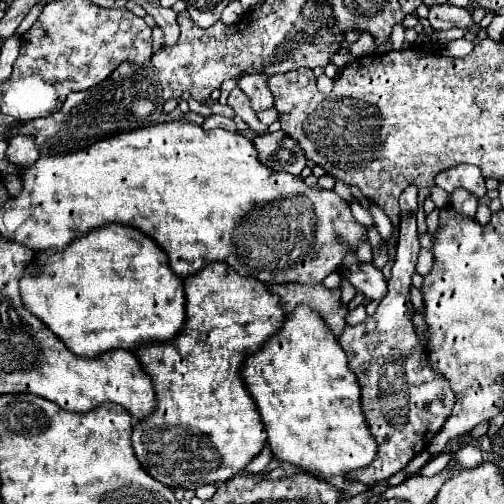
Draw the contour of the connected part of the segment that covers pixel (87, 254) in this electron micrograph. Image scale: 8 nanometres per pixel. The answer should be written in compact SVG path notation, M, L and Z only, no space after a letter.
M110 224L94 228L90 234L76 238L66 250L42 250L36 252L34 260L20 278L20 296L24 306L34 312L64 344L78 356L94 358L102 352L124 348L134 350L142 344L168 342L184 324L184 290L182 280L170 272L168 256L142 232Z

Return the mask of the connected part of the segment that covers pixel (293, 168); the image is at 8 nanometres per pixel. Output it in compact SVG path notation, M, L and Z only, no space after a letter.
M282 130L268 132L252 138L252 144L258 152L258 160L274 172L300 174L306 166L306 158L298 142L286 136Z

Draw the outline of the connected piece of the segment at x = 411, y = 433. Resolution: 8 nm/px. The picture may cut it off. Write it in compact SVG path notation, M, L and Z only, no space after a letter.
M410 186L400 196L400 240L396 246L396 262L388 280L388 294L380 302L374 316L358 326L346 326L338 342L348 356L348 366L356 374L362 396L362 410L370 434L378 442L378 454L370 466L354 470L344 478L350 482L372 484L400 472L416 454L420 454L432 436L444 426L452 412L456 396L430 362L426 348L416 336L412 324L414 308L410 304L410 276L414 274L420 242L416 230L416 188Z

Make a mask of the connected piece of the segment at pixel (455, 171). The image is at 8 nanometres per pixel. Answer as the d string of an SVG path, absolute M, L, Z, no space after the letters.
M460 164L450 170L442 171L436 176L435 183L440 188L444 188L446 192L452 192L456 188L466 188L476 198L482 198L486 194L486 184L484 184L480 170L468 164Z

